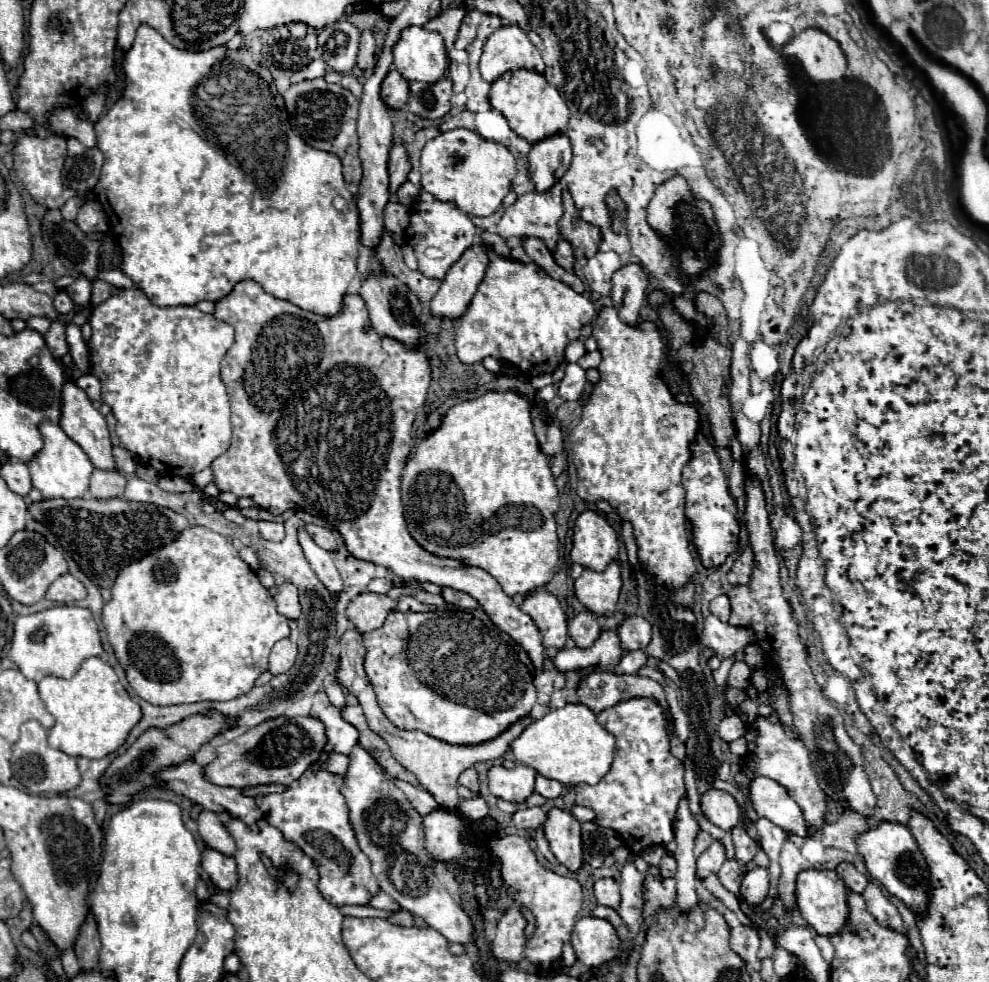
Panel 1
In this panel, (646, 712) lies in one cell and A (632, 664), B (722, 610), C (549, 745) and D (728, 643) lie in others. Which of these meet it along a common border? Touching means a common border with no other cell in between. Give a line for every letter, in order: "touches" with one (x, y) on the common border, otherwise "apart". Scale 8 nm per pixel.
A: apart
B: apart
C: touches (612, 755)
D: apart

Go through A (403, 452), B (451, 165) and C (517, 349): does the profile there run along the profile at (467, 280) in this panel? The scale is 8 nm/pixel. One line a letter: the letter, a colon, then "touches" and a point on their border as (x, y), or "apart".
A: apart
B: apart
C: touches (477, 287)

